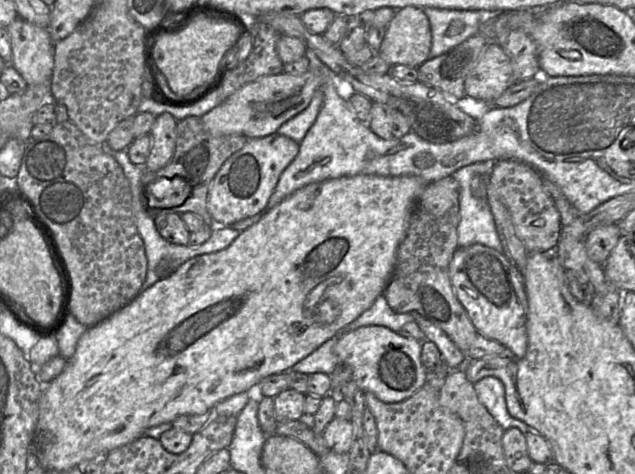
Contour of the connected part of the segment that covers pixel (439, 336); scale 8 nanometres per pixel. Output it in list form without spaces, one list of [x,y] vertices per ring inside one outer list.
[[[417,312],[409,313],[422,330],[424,340],[431,341],[438,347],[444,362],[450,370],[457,369],[466,358],[466,354],[462,352],[440,328],[436,327]]]

